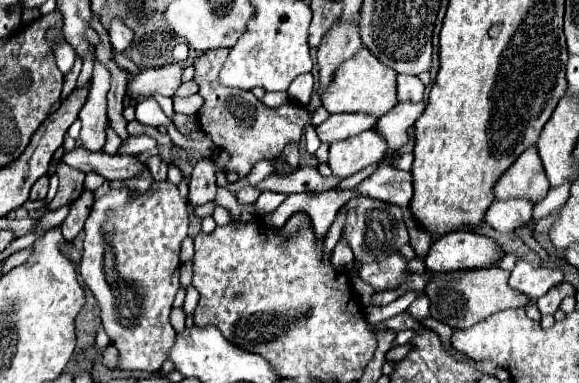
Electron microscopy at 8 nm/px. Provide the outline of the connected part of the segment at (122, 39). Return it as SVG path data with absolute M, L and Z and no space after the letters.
M114 18L112 20L112 26L110 26L110 44L116 52L124 52L126 48L130 48L134 42L134 32L122 24L120 18Z

